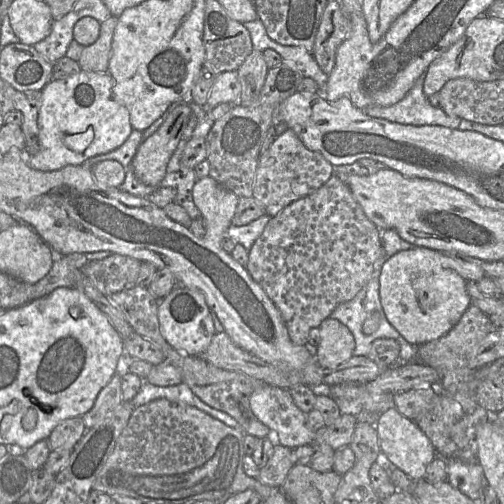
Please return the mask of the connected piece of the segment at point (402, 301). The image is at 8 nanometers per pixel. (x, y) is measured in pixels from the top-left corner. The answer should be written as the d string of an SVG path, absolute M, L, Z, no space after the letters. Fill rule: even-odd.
M420 246L386 259L380 274L380 300L390 324L413 345L448 333L472 304L467 281L450 266L444 253Z

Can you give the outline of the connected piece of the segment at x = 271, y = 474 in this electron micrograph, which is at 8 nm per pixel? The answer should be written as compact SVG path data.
M276 445L266 465L261 468L257 481L270 487L281 487L295 465L293 449Z

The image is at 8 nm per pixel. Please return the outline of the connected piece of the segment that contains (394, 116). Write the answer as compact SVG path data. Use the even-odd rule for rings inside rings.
M424 75L420 76L406 96L394 105L370 106L364 111L375 119L404 125L437 125L459 129L462 119L447 115L439 106L430 104L423 91Z

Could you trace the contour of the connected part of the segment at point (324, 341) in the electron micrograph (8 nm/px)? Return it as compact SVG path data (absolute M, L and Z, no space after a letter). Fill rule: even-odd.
M328 317L320 325L317 361L323 368L336 368L354 355L355 338L349 328Z

